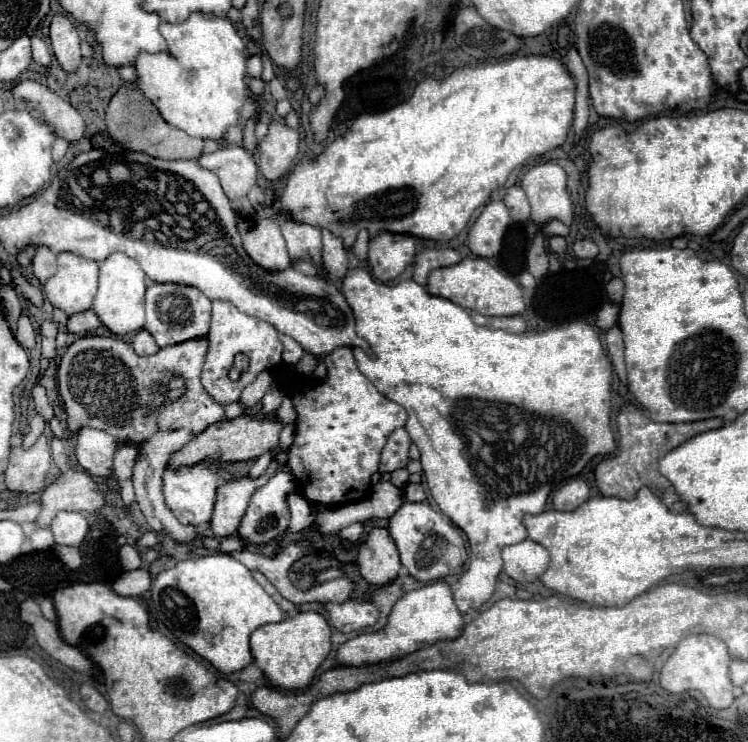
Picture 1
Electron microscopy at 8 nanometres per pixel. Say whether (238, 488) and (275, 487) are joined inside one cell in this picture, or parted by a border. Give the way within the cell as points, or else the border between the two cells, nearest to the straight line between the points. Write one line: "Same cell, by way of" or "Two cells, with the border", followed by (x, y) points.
Two cells, with the border (236, 535), (238, 526), (245, 516), (253, 493), (265, 485), (268, 480)

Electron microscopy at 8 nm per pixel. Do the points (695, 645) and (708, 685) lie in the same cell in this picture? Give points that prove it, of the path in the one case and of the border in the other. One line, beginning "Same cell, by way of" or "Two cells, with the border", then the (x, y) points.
Same cell, by way of (696, 669)

